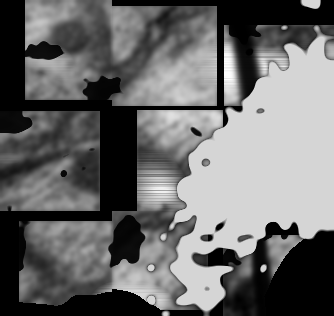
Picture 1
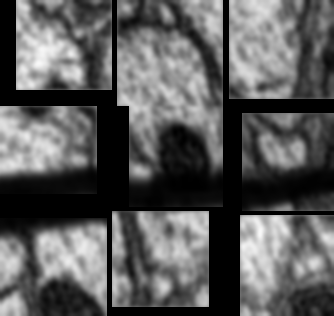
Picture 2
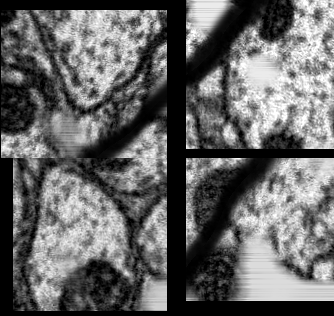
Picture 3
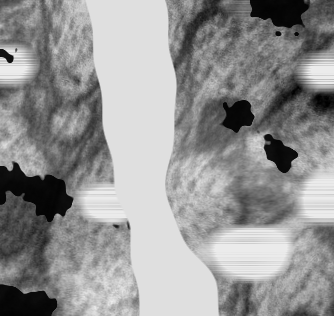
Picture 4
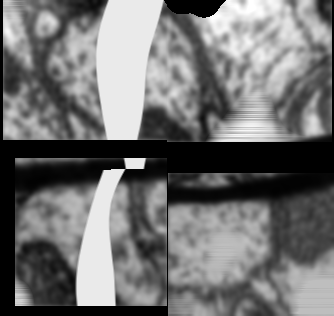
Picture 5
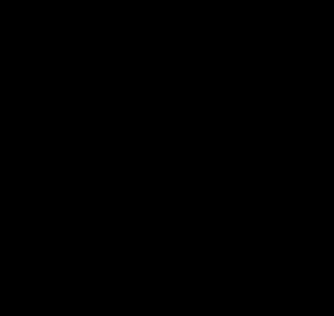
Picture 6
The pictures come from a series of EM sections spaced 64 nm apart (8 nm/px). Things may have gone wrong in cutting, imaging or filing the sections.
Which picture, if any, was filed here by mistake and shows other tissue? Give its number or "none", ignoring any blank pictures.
none

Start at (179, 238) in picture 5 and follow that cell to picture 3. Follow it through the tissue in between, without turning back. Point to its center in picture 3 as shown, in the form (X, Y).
(284, 163)

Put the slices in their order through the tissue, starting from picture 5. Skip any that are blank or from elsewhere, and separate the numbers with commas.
5, 1, 3, 4, 2

